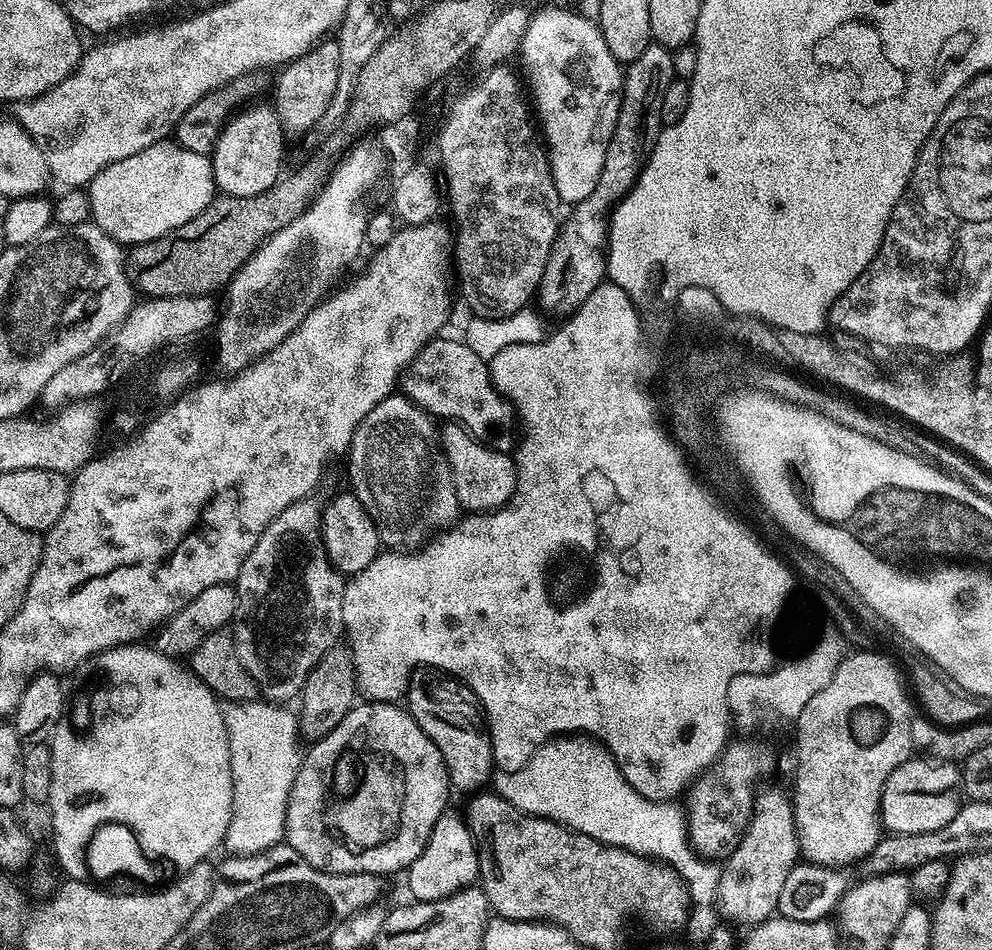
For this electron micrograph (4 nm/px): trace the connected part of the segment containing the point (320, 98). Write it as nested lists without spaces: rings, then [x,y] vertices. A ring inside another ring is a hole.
[[[328,38],[311,48],[306,55],[300,56],[291,64],[283,65],[280,77],[275,77],[274,92],[276,88],[276,101],[274,107],[276,116],[280,120],[285,133],[289,137],[304,136],[313,131],[324,115],[327,106],[334,98],[334,90],[338,86],[338,72],[340,59],[335,39]]]

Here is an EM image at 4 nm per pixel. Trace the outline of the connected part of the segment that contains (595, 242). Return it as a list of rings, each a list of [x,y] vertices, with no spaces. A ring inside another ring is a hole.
[[[655,42],[649,44],[632,64],[623,69],[623,92],[621,92],[621,112],[613,137],[606,149],[605,162],[597,185],[589,196],[567,213],[556,235],[546,270],[542,274],[538,293],[539,311],[549,312],[552,316],[567,317],[576,311],[586,298],[602,283],[606,276],[606,249],[610,231],[612,209],[623,200],[624,195],[636,185],[640,171],[648,162],[648,154],[660,137],[662,114],[662,94],[666,86],[677,79],[673,53]]]

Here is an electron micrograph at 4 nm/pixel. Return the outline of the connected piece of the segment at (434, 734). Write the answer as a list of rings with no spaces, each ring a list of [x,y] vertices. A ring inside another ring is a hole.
[[[420,670],[412,677],[412,681],[408,684],[408,690],[406,693],[406,707],[408,713],[414,718],[414,722],[418,722],[418,726],[422,726],[422,730],[426,734],[426,738],[430,738],[434,742],[434,746],[438,746],[438,750],[442,750],[442,758],[446,762],[448,767],[448,779],[451,787],[456,788],[460,792],[468,792],[467,794],[476,794],[481,791],[480,788],[484,783],[491,781],[494,776],[494,765],[492,763],[492,737],[488,734],[488,725],[486,723],[486,717],[480,707],[480,699],[473,694],[473,692],[464,685],[460,680],[457,680],[455,676],[447,675],[439,670]]]

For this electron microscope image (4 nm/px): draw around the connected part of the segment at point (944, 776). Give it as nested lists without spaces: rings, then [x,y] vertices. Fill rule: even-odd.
[[[909,758],[886,778],[880,799],[880,822],[889,833],[922,834],[942,830],[958,814],[962,803],[961,769],[932,758]]]

